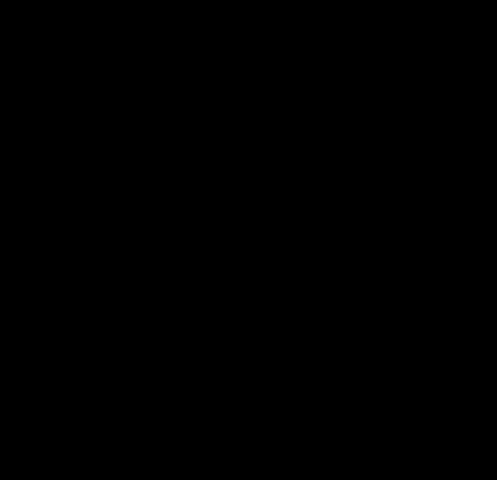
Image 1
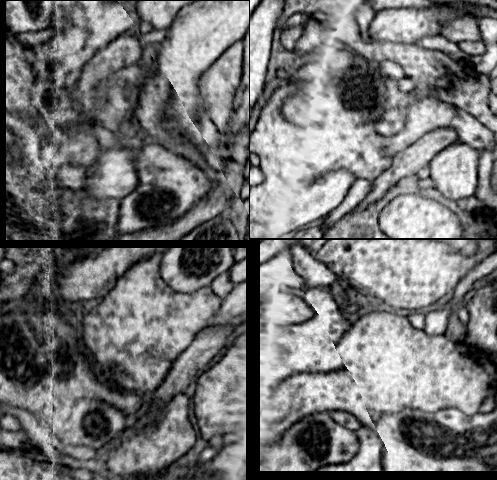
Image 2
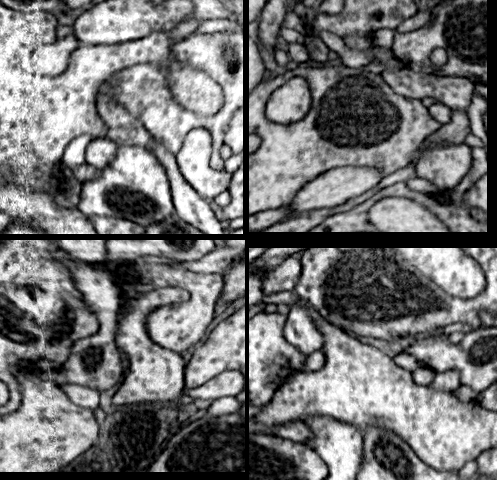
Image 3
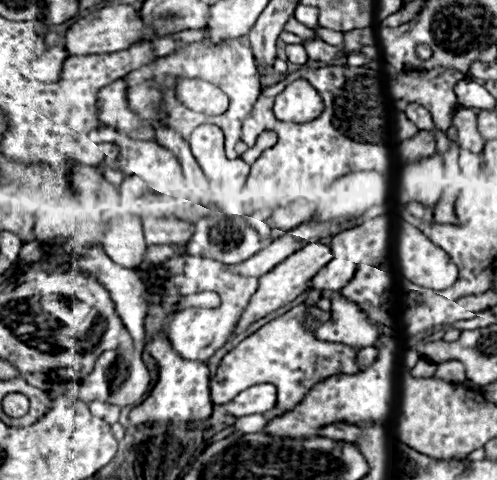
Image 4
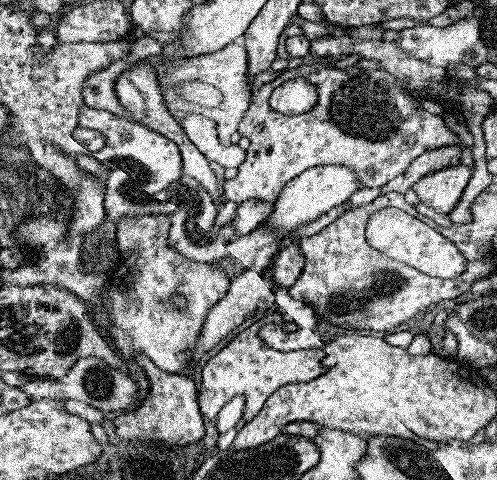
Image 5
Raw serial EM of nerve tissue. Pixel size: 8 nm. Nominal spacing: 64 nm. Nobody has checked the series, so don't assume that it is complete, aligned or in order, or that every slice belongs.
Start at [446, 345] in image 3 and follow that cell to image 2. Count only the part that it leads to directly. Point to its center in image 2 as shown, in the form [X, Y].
[491, 307]

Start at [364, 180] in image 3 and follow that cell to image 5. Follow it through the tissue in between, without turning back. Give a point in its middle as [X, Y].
[315, 191]

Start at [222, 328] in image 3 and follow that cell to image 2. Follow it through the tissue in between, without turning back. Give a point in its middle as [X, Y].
[234, 400]

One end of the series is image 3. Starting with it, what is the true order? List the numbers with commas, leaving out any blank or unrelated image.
3, 4, 5, 2

